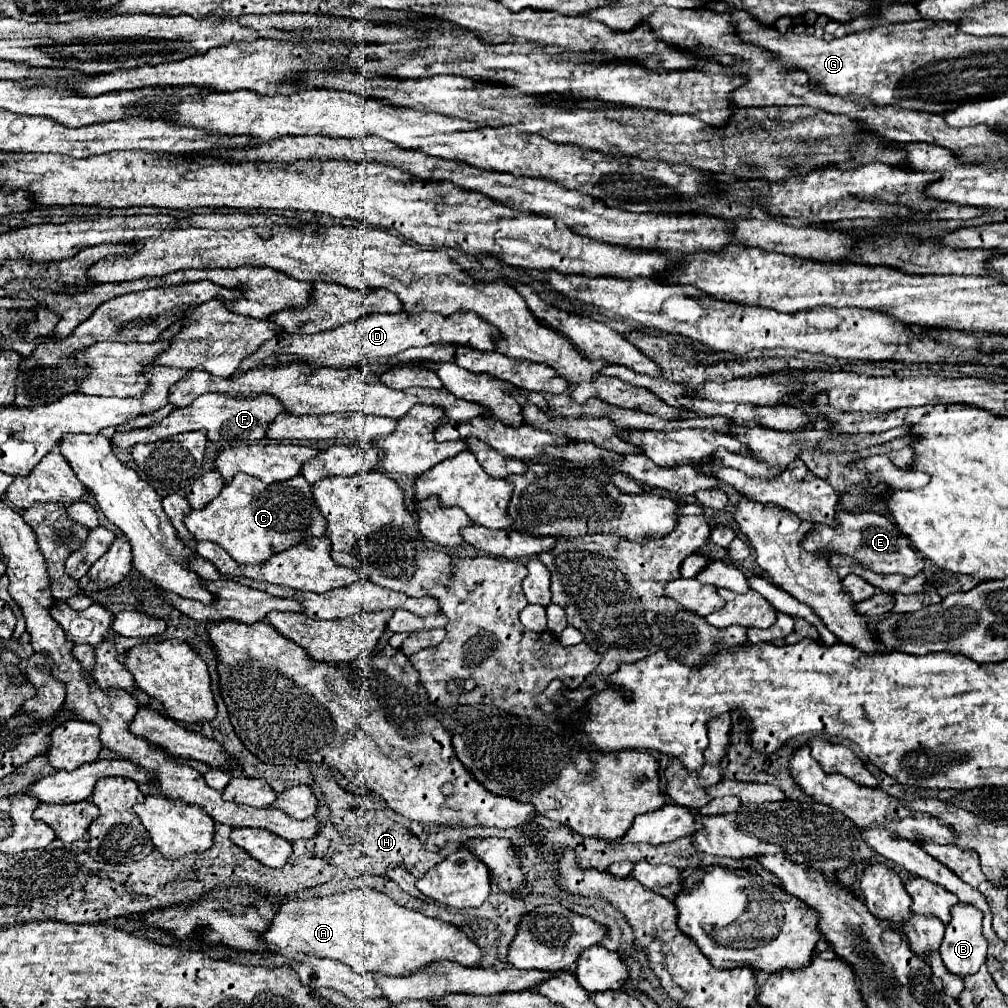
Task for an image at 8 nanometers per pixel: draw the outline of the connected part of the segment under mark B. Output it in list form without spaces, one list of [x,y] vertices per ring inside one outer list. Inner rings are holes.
[[[957,903],[951,909],[951,921],[941,943],[945,967],[959,977],[971,975],[987,959],[987,939],[981,933],[983,915],[969,903]]]

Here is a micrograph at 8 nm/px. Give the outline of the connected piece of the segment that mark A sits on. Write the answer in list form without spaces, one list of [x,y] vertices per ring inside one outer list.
[[[353,889],[353,891],[347,891],[347,893],[337,893],[337,895],[331,895],[331,897],[313,897],[313,899],[285,899],[273,919],[273,925],[263,933],[263,939],[271,945],[271,949],[283,957],[291,957],[291,959],[303,959],[301,955],[309,955],[309,957],[329,957],[329,959],[335,959],[335,961],[341,961],[341,963],[347,963],[349,967],[353,967],[355,973],[383,973],[383,975],[389,975],[389,977],[405,977],[405,975],[413,975],[425,967],[429,967],[431,963],[435,961],[455,961],[463,967],[479,967],[481,965],[481,947],[469,939],[459,927],[455,925],[449,925],[445,921],[439,921],[439,919],[431,919],[431,917],[425,917],[417,911],[411,911],[407,907],[401,907],[397,905],[393,899],[389,899],[385,893],[379,893],[379,891],[373,891],[373,889]]]

